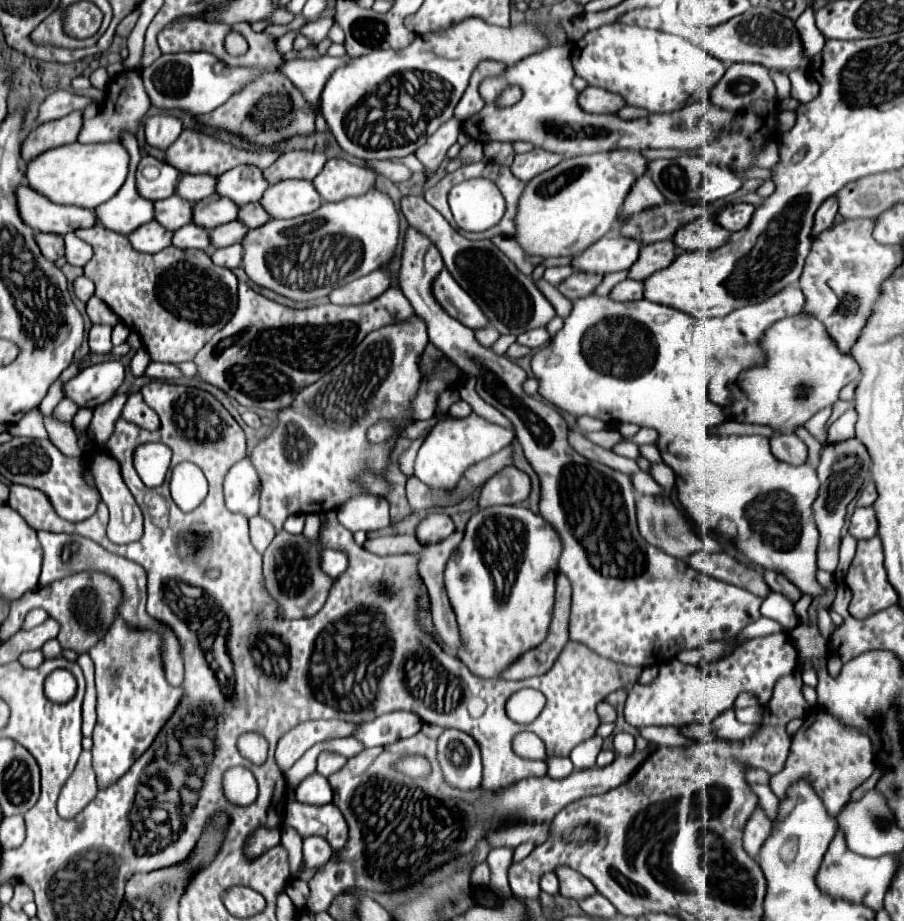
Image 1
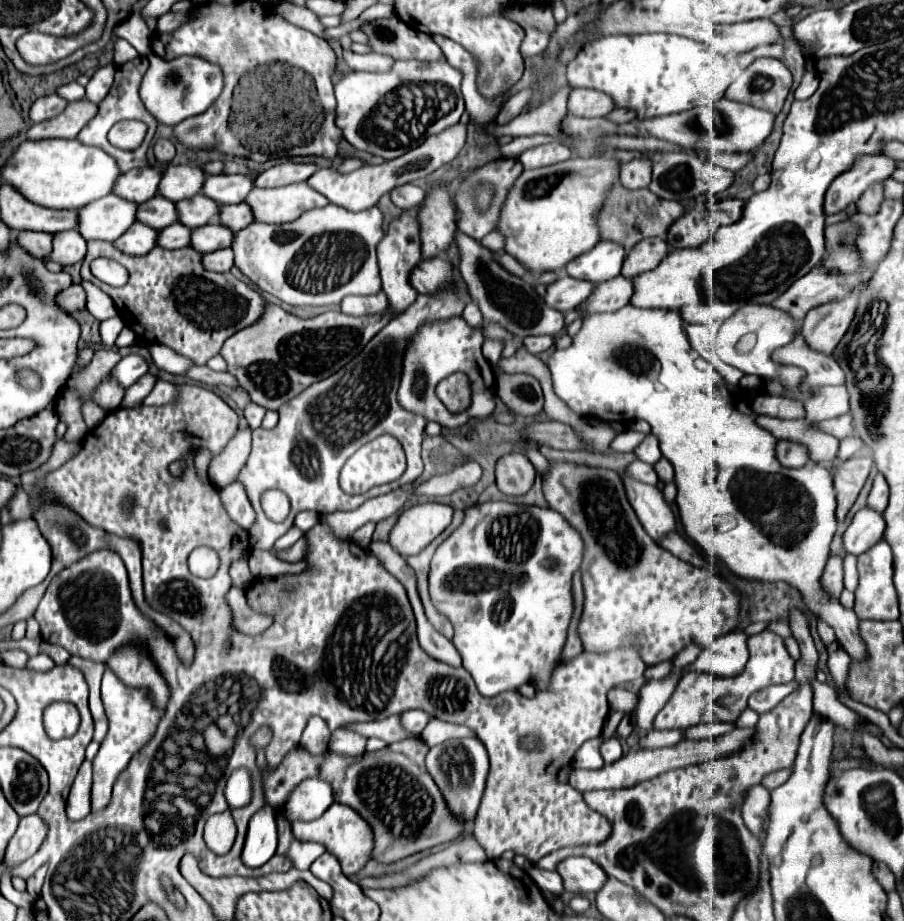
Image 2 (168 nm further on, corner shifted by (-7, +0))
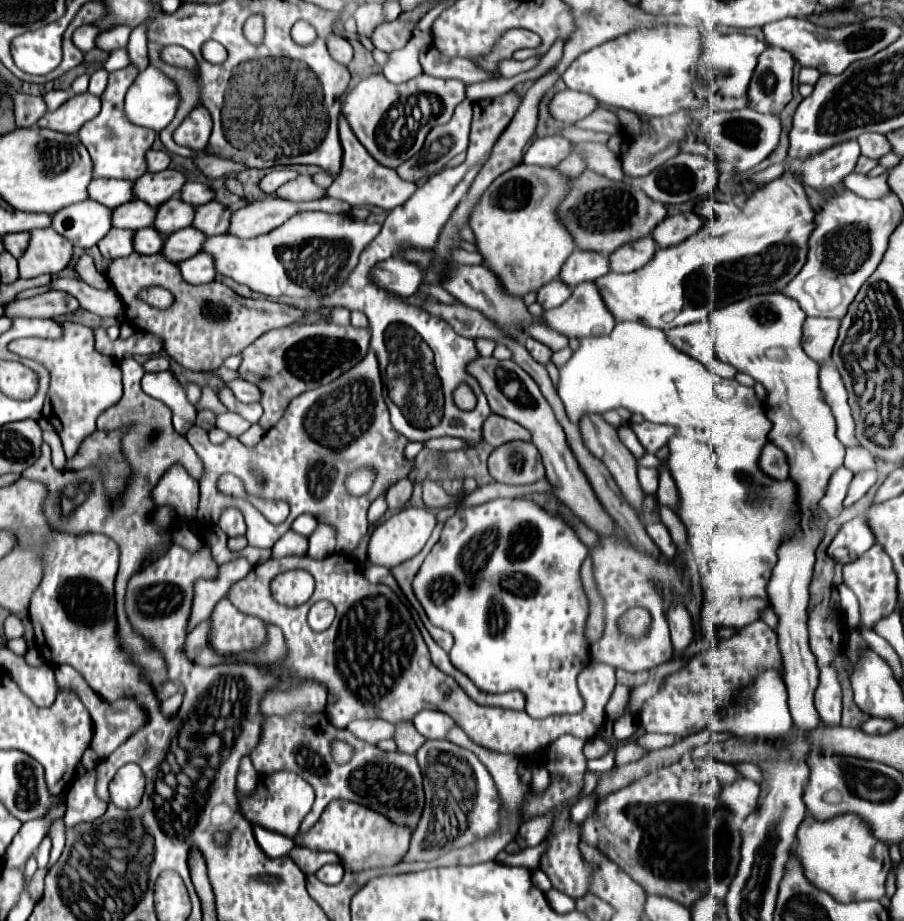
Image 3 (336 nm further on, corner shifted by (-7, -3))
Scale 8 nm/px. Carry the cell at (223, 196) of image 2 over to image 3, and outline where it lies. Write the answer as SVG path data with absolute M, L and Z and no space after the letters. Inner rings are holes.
M188 182L184 184L184 192L180 192L182 200L188 200L190 204L202 206L208 204L210 200L216 198L216 192L210 184L200 184L200 182Z

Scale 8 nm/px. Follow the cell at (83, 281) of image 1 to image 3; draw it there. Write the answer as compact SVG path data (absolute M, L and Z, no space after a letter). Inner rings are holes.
M44 292L34 298L16 300L6 306L6 316L28 316L28 318L54 318L68 314L70 308L76 310L80 304L76 298L68 296L66 292Z

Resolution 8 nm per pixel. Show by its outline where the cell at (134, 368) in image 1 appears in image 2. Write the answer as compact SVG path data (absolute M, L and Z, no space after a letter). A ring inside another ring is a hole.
M160 343L150 345L150 353L152 353L154 363L160 369L164 369L168 373L174 373L174 375L184 375L190 367L194 367L194 363L188 361L188 357L184 357L176 351L170 351L166 345L160 345Z

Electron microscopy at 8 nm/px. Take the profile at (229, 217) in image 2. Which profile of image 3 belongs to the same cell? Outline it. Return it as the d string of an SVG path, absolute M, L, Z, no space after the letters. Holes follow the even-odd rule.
M208 202L196 208L196 228L200 228L206 236L226 234L230 228L232 210L220 202Z

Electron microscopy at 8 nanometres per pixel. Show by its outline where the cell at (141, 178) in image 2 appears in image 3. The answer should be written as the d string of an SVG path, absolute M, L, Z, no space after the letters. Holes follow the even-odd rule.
M96 178L92 180L88 194L92 200L108 206L108 208L118 208L126 202L132 202L134 190L132 190L132 182L130 180L108 180L108 178Z

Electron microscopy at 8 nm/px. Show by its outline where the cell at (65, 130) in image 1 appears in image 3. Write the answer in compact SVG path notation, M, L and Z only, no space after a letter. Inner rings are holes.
M84 92L72 96L58 110L46 112L36 126L62 132L62 134L78 134L82 124L98 116L98 112L100 112L100 98L92 96L90 92Z

